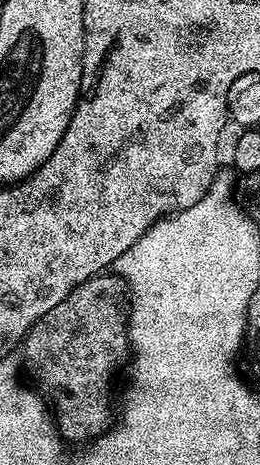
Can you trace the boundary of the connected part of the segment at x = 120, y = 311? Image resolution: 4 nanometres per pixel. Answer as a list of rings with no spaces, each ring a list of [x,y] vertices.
[[[94,275],[89,281],[77,285],[73,293],[69,293],[69,297],[61,301],[61,305],[53,305],[53,309],[49,309],[49,313],[45,313],[45,317],[41,317],[31,328],[25,340],[26,366],[35,370],[38,390],[53,408],[55,426],[68,444],[94,441],[113,426],[111,398],[115,395],[115,378],[122,367],[124,370],[132,354],[131,342],[127,336],[129,311],[125,304],[128,299],[127,284],[118,275]]]

